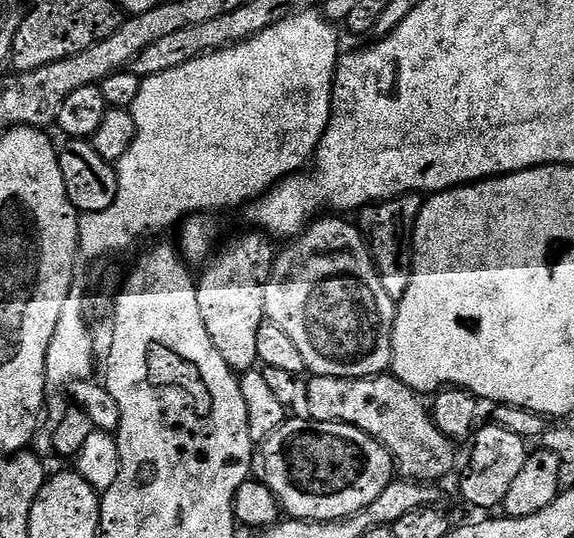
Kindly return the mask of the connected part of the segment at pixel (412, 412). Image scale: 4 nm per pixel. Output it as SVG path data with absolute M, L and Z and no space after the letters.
M392 375L379 377L314 377L310 376L304 382L303 397L295 403L291 409L302 421L318 421L319 423L331 423L338 421L344 425L359 427L367 435L379 442L379 444L393 456L396 472L402 478L422 483L437 483L441 481L453 469L457 461L457 453L454 442L435 427L430 410L420 396L414 393L411 387L407 387Z

